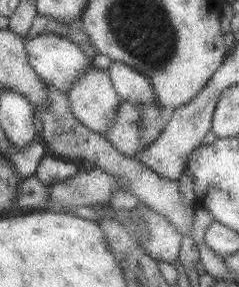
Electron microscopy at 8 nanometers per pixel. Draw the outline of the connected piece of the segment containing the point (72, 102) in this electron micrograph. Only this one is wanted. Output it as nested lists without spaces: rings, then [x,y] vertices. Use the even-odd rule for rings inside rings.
[[[89,67],[71,83],[71,87],[67,87],[65,96],[69,112],[83,127],[105,135],[119,105],[106,71]]]

